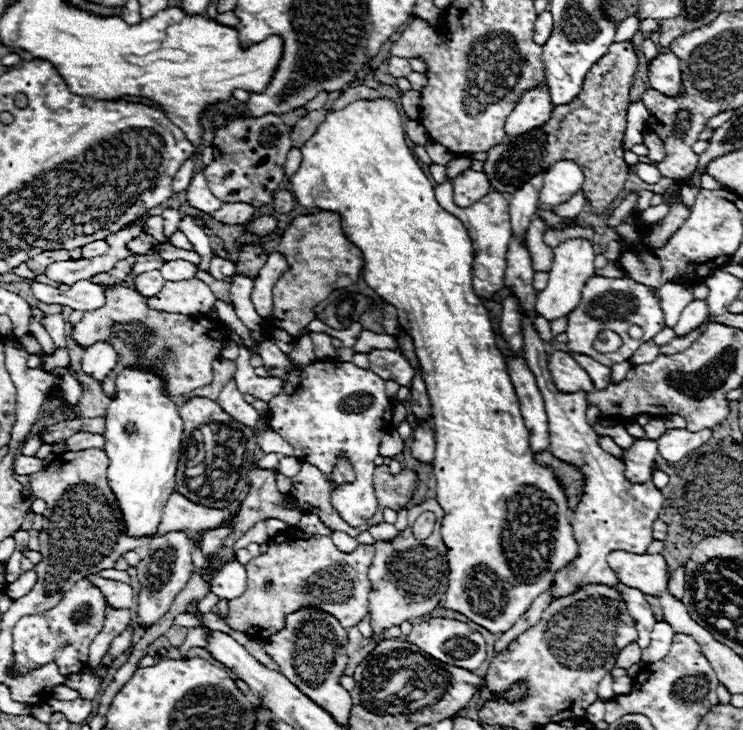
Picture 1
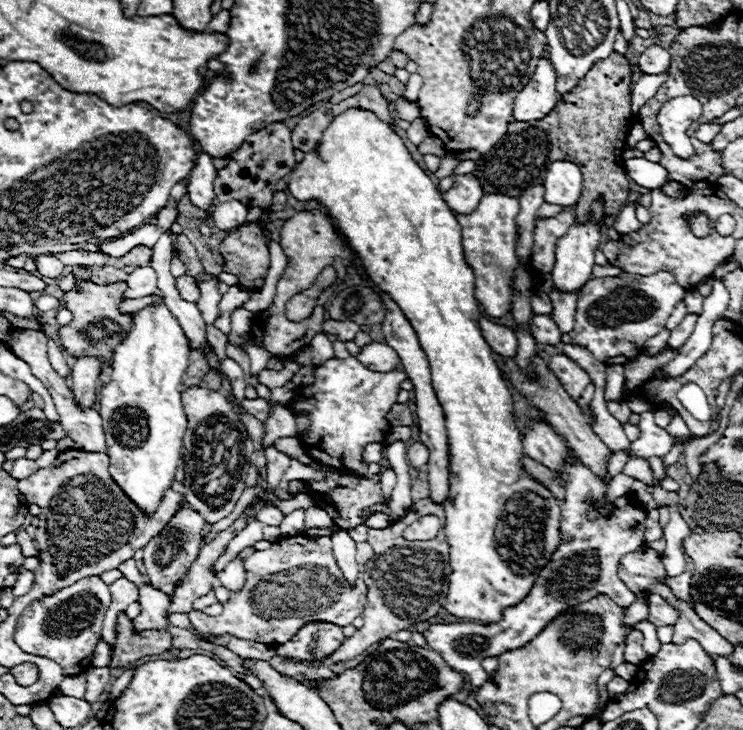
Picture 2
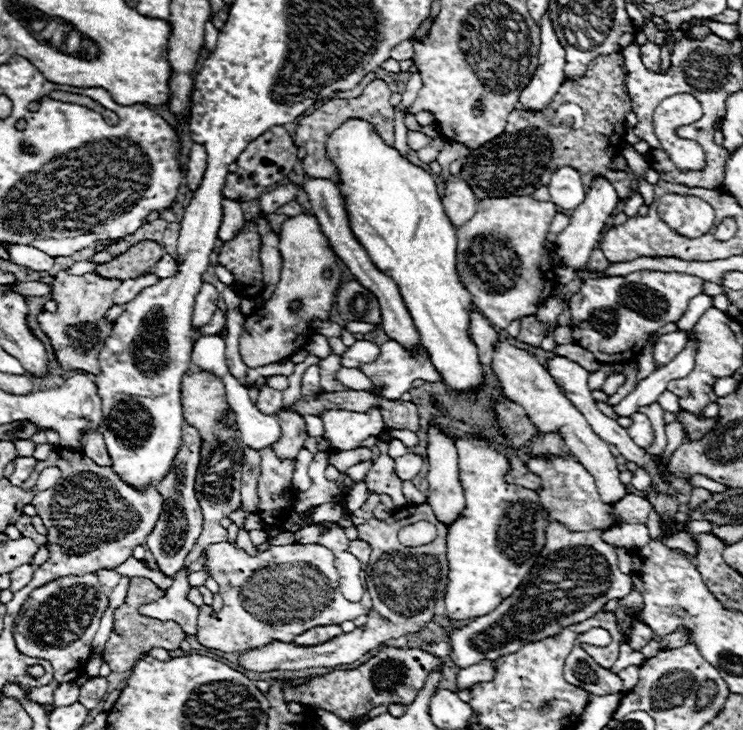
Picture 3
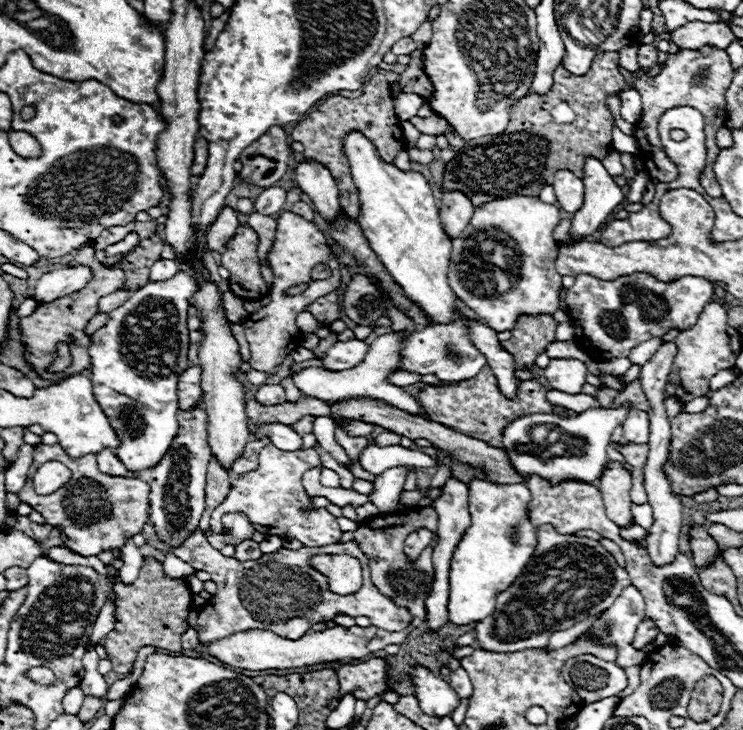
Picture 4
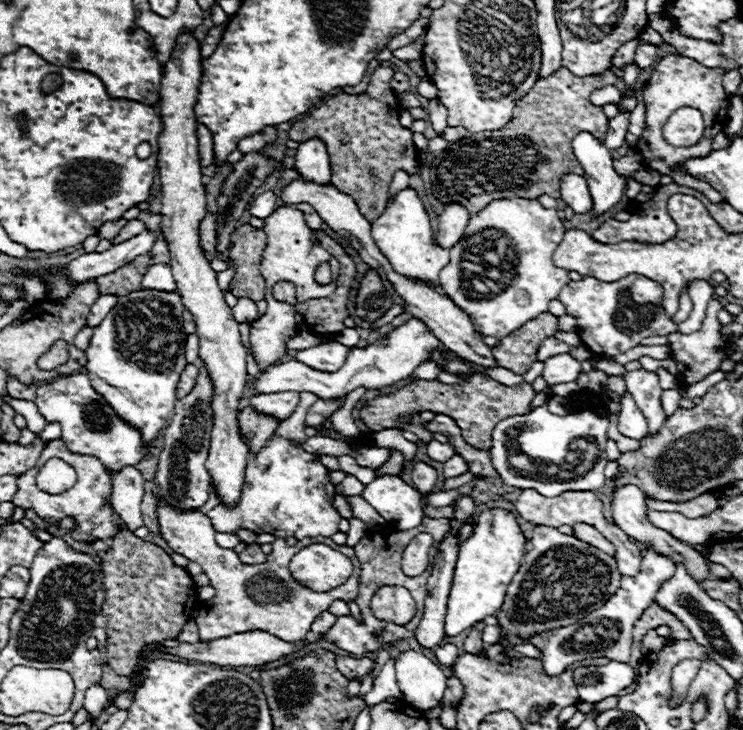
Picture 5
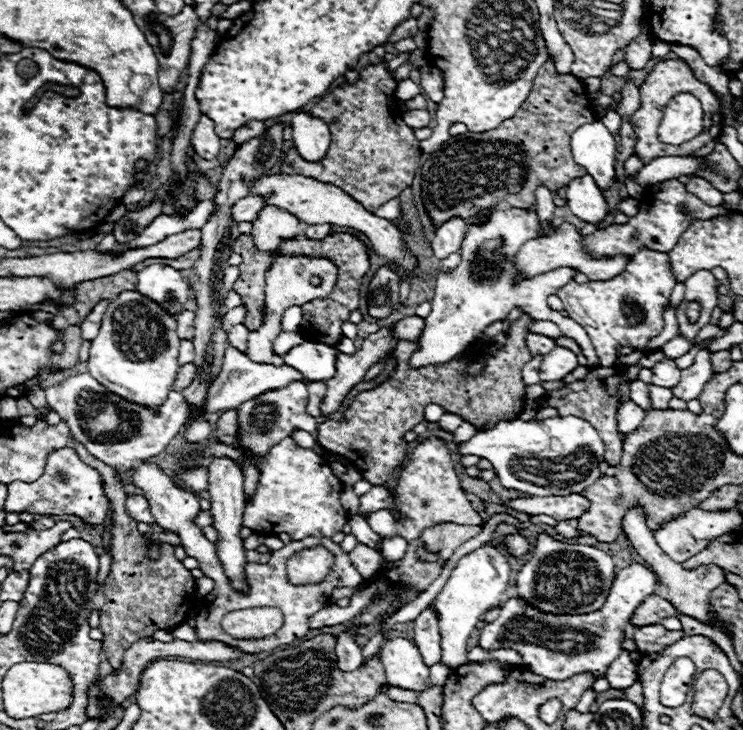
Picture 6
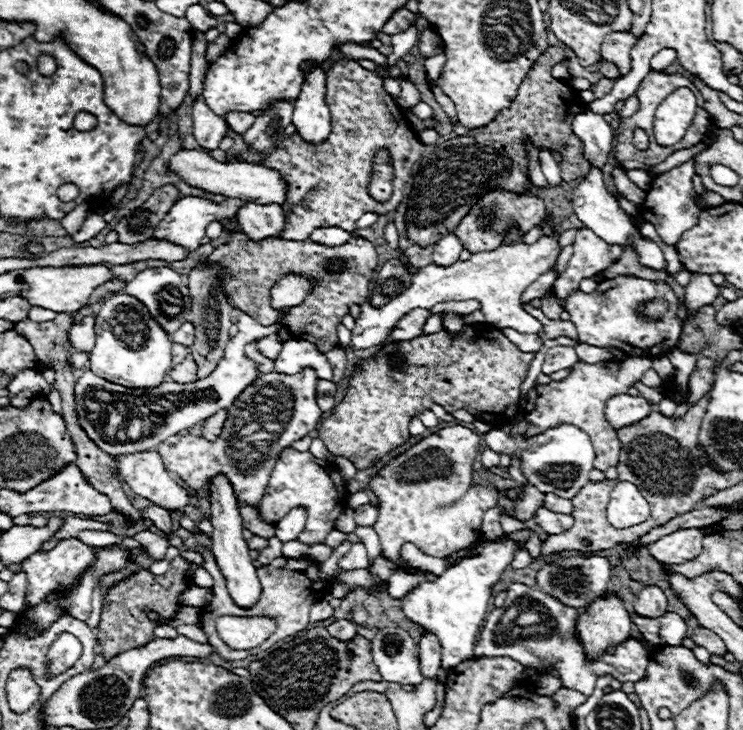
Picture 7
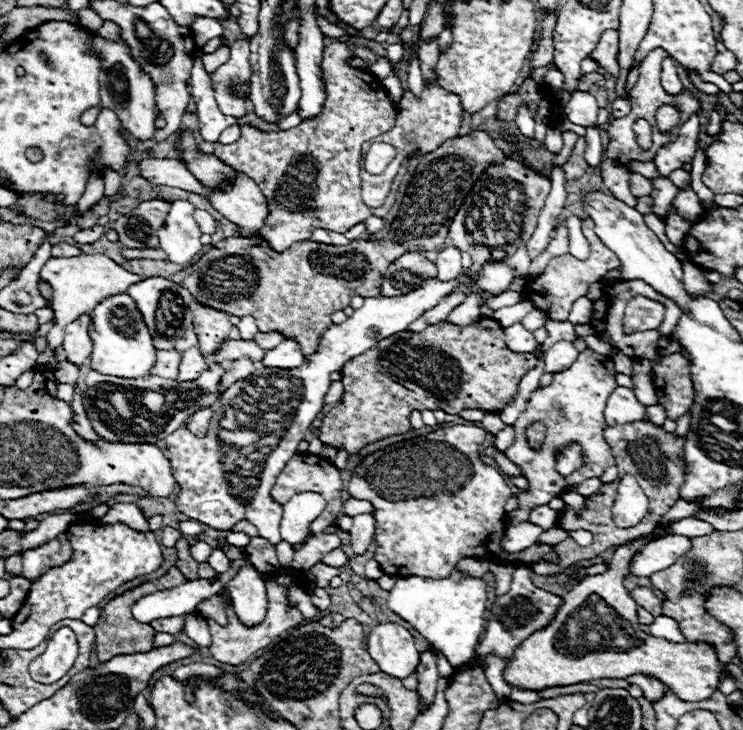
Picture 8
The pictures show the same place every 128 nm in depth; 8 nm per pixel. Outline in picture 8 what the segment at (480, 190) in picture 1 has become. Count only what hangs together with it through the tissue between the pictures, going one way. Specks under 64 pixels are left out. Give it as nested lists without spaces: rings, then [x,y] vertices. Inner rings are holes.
[[[446,244],[442,250],[438,250],[438,258],[436,258],[436,270],[438,270],[438,278],[444,280],[452,280],[462,272],[462,262],[460,262],[460,250],[452,244]]]

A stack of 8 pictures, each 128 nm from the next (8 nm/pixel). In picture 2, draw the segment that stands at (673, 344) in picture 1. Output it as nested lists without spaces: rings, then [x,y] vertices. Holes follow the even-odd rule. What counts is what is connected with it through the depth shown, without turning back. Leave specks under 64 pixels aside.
[[[672,348],[672,350],[660,350],[656,356],[636,356],[632,364],[626,364],[624,366],[624,372],[626,372],[626,386],[638,386],[640,382],[648,380],[652,370],[662,366],[664,362],[670,362],[672,358],[676,358],[674,354],[680,352],[680,348]]]

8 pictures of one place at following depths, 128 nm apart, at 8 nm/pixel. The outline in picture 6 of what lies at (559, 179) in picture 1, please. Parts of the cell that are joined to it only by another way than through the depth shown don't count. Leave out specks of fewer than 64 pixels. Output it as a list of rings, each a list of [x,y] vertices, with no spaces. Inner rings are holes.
[[[590,174],[568,182],[566,202],[568,202],[568,208],[574,212],[574,216],[578,216],[580,220],[590,222],[590,224],[600,222],[608,214],[604,194],[596,186],[596,182],[592,180]]]

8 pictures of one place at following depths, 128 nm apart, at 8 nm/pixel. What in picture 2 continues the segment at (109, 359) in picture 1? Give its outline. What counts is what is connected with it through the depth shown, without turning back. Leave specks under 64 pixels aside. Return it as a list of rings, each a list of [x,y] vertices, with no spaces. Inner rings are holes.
[[[84,356],[76,360],[76,366],[72,368],[72,392],[76,402],[82,408],[90,408],[96,386],[98,386],[98,376],[102,372],[104,362],[96,356]]]

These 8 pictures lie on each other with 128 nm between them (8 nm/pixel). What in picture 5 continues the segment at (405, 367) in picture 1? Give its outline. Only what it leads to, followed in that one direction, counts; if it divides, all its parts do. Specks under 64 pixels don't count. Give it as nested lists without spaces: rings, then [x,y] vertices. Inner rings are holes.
[[[330,342],[330,344],[312,346],[306,350],[296,350],[294,360],[304,362],[306,366],[312,366],[314,370],[320,370],[320,372],[336,372],[346,362],[348,352],[350,352],[348,346],[340,342]]]

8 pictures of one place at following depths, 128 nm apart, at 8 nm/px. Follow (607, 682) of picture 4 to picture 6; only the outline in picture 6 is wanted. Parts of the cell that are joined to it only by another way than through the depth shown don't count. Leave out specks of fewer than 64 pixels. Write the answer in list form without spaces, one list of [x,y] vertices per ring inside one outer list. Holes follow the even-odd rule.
[[[624,652],[618,660],[614,660],[610,664],[602,678],[608,680],[610,688],[614,688],[614,690],[626,690],[628,686],[632,686],[636,680],[636,668],[634,668],[628,652]]]

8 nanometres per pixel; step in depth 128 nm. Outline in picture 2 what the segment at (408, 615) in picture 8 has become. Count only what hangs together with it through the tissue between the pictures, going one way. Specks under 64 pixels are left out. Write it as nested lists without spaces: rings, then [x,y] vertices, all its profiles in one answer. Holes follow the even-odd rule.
[[[348,108],[346,112],[342,112],[340,116],[336,116],[330,126],[324,130],[316,150],[306,152],[304,160],[300,164],[296,164],[296,168],[290,174],[290,182],[288,182],[288,192],[300,200],[300,202],[308,202],[314,200],[318,204],[322,204],[324,208],[328,208],[330,216],[336,220],[336,224],[340,226],[340,230],[344,232],[344,236],[348,238],[348,242],[352,242],[352,246],[356,248],[356,254],[360,256],[362,268],[366,270],[368,278],[382,290],[386,292],[402,310],[402,314],[408,318],[408,322],[412,324],[412,328],[418,334],[420,346],[430,362],[430,376],[432,376],[432,386],[434,386],[434,394],[444,410],[444,420],[446,420],[446,434],[448,434],[448,446],[450,446],[450,490],[448,490],[448,498],[444,502],[444,510],[446,510],[446,524],[444,524],[444,536],[450,544],[450,566],[452,566],[452,574],[450,574],[450,586],[448,586],[448,594],[444,602],[444,608],[448,614],[458,616],[458,618],[468,618],[468,620],[478,620],[484,624],[494,624],[502,620],[502,612],[506,608],[516,606],[518,602],[522,602],[536,578],[540,576],[542,568],[550,562],[552,554],[556,552],[556,548],[562,544],[562,536],[560,536],[560,502],[554,498],[554,494],[542,486],[540,482],[536,482],[534,478],[530,478],[526,474],[526,470],[522,468],[522,458],[524,458],[524,448],[522,448],[522,436],[516,428],[516,420],[514,420],[514,402],[512,402],[512,394],[508,390],[508,384],[498,368],[498,364],[492,358],[492,348],[488,346],[488,342],[484,340],[482,332],[480,332],[480,306],[478,300],[474,298],[474,274],[472,268],[468,266],[466,258],[464,258],[464,248],[462,248],[462,228],[454,216],[454,212],[448,208],[448,204],[444,202],[444,198],[440,196],[438,188],[434,186],[434,182],[426,176],[426,172],[412,160],[410,152],[406,150],[402,138],[386,124],[382,122],[374,112],[370,110],[362,110],[362,108]]]

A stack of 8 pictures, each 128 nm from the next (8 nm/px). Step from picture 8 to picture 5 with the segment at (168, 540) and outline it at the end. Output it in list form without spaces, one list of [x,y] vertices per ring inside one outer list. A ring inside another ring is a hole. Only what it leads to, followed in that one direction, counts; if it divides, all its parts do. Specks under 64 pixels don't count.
[[[124,466],[120,472],[106,468],[106,472],[114,482],[114,490],[112,490],[114,510],[120,514],[128,530],[136,532],[136,528],[142,526],[140,502],[144,494],[144,478],[134,466]]]

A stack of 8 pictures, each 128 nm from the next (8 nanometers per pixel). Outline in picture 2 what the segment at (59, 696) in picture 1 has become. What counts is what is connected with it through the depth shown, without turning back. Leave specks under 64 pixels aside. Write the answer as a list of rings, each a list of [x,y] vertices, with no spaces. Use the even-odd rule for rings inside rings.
[[[78,674],[78,676],[66,676],[64,682],[58,688],[60,694],[64,696],[74,696],[74,698],[84,698],[86,692],[86,676]]]

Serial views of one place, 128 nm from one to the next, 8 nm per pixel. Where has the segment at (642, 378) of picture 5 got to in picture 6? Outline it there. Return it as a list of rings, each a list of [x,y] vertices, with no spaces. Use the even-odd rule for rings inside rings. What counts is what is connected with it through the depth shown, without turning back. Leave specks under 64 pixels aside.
[[[634,380],[630,386],[630,400],[636,402],[642,410],[650,412],[652,410],[652,402],[650,402],[650,394],[648,394],[648,384],[644,384],[642,380]]]

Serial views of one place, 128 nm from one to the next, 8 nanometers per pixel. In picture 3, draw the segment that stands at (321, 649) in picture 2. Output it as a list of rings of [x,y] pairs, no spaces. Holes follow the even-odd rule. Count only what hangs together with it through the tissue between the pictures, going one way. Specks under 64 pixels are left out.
[[[332,624],[332,626],[316,626],[316,628],[310,628],[304,634],[296,636],[294,644],[296,646],[318,646],[318,644],[324,644],[324,642],[340,636],[340,634],[342,634],[342,630],[336,624]]]

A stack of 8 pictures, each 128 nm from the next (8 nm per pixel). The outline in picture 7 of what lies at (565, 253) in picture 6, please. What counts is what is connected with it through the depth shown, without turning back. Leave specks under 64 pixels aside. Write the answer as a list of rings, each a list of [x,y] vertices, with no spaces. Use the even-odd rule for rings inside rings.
[[[552,232],[550,236],[542,236],[534,244],[510,244],[510,246],[500,246],[492,252],[478,252],[472,254],[470,260],[454,262],[450,266],[424,266],[418,270],[414,276],[412,286],[402,292],[400,296],[392,298],[388,304],[374,308],[370,304],[362,304],[362,314],[356,318],[356,326],[352,330],[352,342],[350,348],[370,348],[374,344],[382,344],[388,338],[388,332],[392,326],[412,308],[432,308],[438,302],[448,302],[448,300],[480,300],[482,304],[482,314],[488,324],[500,326],[500,328],[514,328],[522,334],[538,334],[542,330],[542,324],[530,316],[522,306],[520,306],[520,296],[522,292],[538,280],[538,276],[546,274],[552,270],[556,264],[556,256],[560,254],[558,248],[560,234]]]

